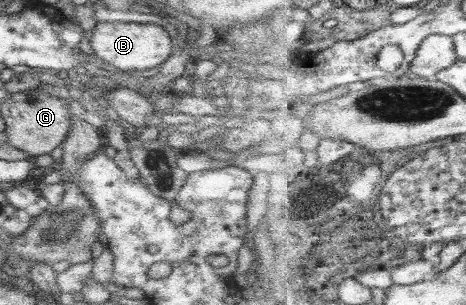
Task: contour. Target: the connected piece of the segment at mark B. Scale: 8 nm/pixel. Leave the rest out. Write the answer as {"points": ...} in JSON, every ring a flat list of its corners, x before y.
{"points":[[96,22,88,33,90,51,105,67,119,73,141,72,160,66,173,50,169,35,161,26,151,23]]}

